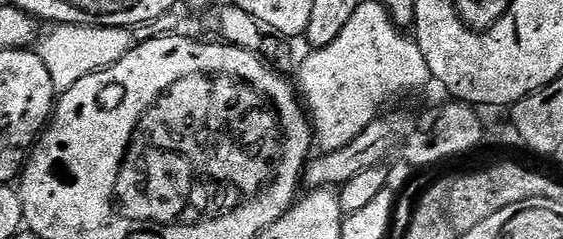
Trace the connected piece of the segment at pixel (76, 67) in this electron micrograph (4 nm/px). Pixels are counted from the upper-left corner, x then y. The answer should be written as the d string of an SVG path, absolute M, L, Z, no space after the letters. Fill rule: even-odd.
M61 24L50 29L52 32L38 41L37 51L41 62L45 62L45 70L49 70L49 78L53 78L56 93L69 91L81 78L89 78L89 74L105 70L135 47L136 34L130 28L102 28L92 24Z

